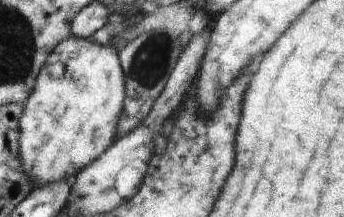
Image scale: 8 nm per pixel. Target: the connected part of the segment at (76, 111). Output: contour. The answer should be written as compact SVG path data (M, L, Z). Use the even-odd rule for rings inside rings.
M70 36L49 55L45 68L40 72L35 90L26 102L22 119L21 154L27 174L35 180L35 189L45 184L72 181L77 174L97 158L117 139L117 124L124 111L127 77L123 76L123 66L119 66L115 46L101 46L91 40ZM61 62L64 74L55 78L49 74L47 66Z

